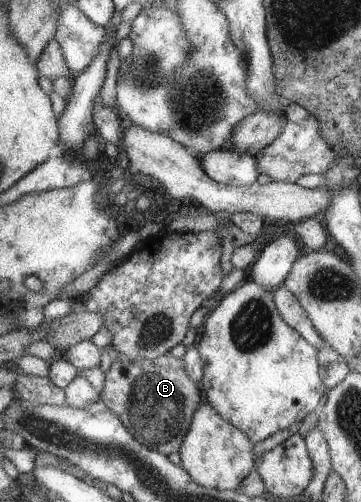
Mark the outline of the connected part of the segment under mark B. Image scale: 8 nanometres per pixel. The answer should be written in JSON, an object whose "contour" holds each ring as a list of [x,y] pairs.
{"contour":[[[113,353],[100,396],[141,444],[162,452],[166,457],[180,452],[198,404],[205,399],[199,382],[187,376],[185,362],[171,354],[161,355],[155,360],[135,360],[126,354]]]}

